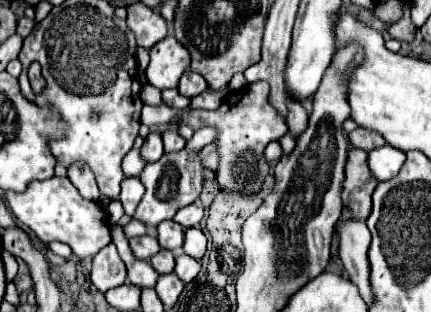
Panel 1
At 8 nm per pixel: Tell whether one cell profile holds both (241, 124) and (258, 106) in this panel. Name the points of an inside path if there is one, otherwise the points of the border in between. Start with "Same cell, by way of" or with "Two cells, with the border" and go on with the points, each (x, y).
Same cell, by way of (251, 117)

